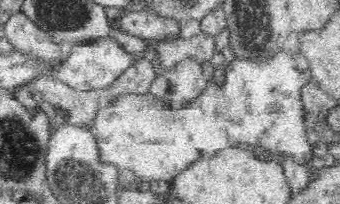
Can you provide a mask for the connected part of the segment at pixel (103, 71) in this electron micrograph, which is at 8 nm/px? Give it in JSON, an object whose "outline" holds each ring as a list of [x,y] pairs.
{"outline":[[[108,38],[94,39],[79,46],[73,45],[68,48],[68,51],[68,54],[60,61],[53,77],[64,82],[66,86],[70,86],[72,90],[80,90],[80,92],[84,92],[84,90],[98,91],[109,87],[116,80],[116,77],[128,68],[130,60],[133,60],[133,56],[118,47],[116,41]]]}

